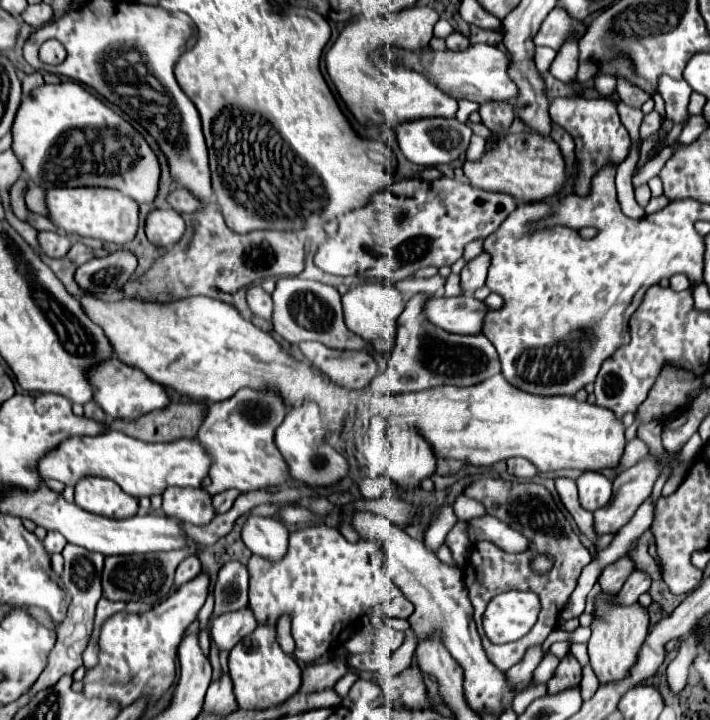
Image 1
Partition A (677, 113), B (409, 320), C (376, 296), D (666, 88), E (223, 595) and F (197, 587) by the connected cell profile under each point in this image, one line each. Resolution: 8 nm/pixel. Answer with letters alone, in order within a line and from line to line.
A D
B
C
E
F

